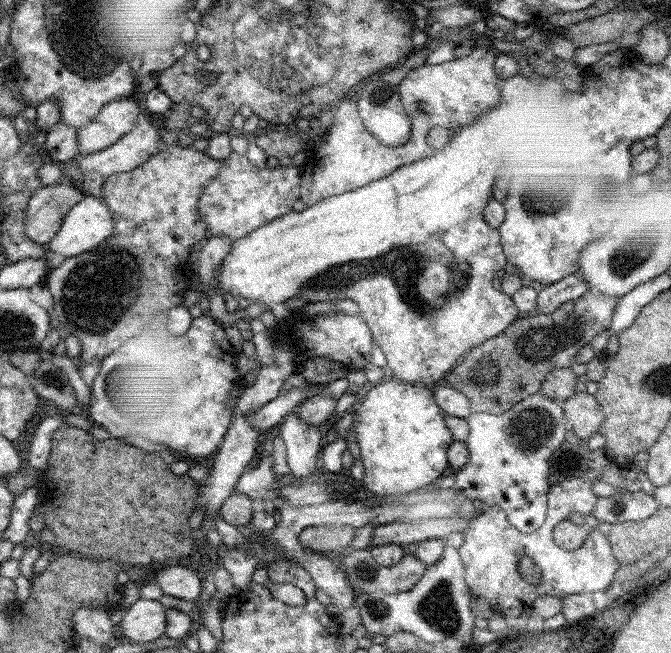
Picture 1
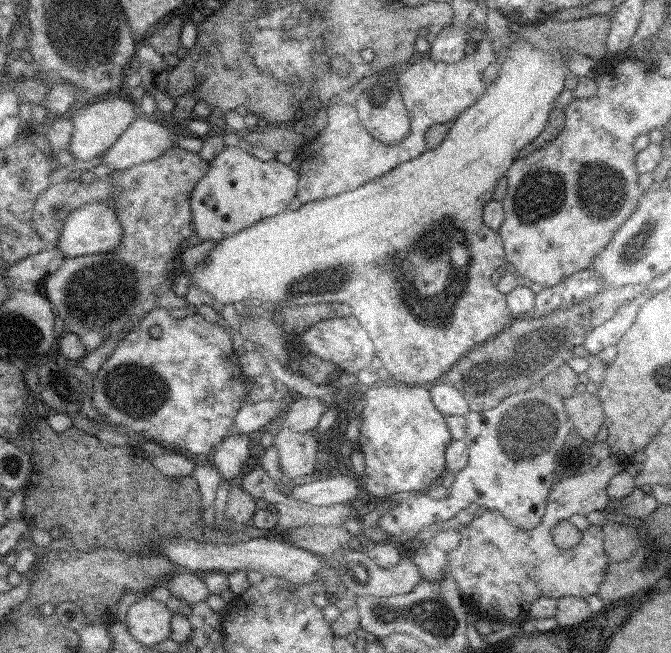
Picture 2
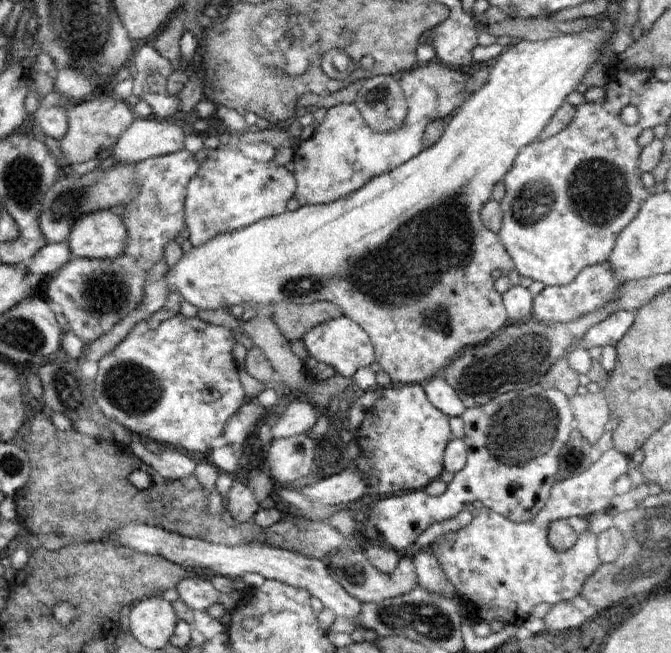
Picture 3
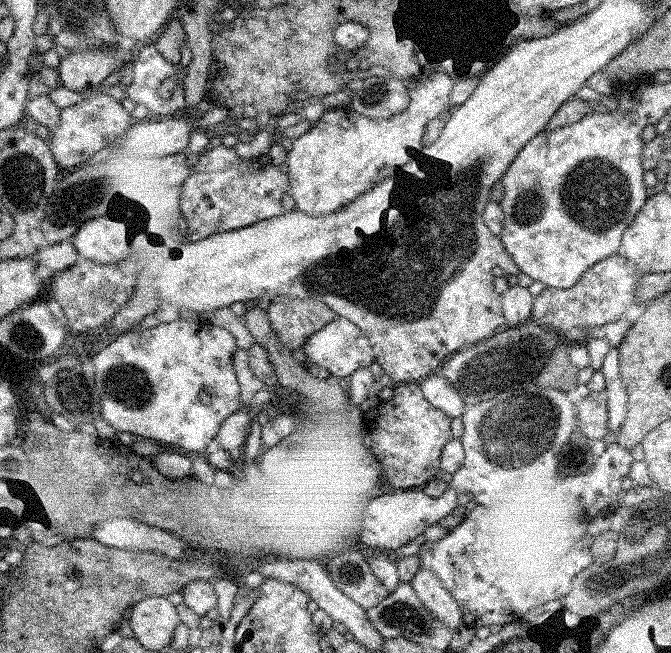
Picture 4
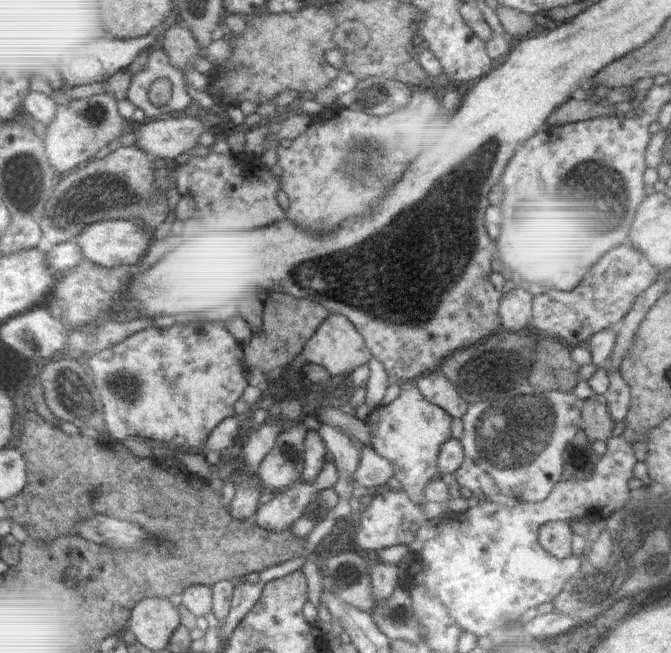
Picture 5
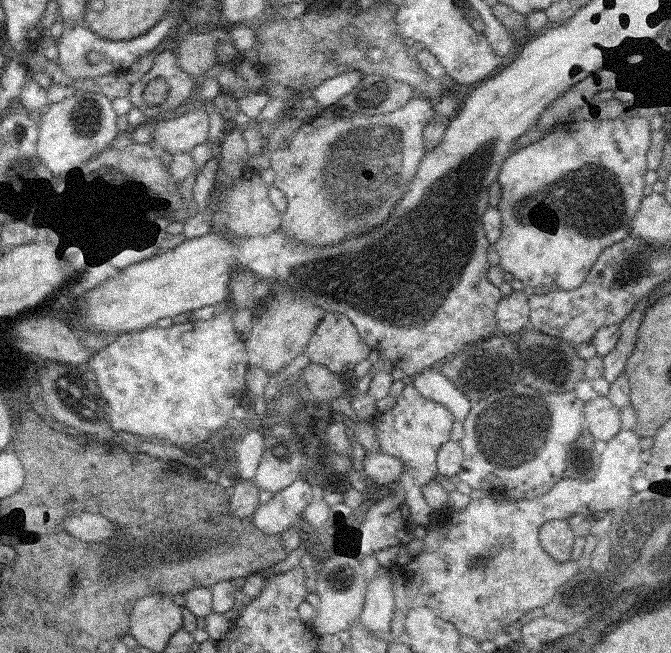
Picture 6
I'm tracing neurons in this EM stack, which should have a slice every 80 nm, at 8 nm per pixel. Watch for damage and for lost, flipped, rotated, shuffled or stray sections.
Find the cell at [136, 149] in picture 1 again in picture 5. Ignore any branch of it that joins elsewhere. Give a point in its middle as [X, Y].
[166, 139]

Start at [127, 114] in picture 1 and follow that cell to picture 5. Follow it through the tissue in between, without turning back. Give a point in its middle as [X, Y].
[81, 129]

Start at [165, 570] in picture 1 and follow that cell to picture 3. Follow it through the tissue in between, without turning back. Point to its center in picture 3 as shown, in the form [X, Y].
[197, 593]

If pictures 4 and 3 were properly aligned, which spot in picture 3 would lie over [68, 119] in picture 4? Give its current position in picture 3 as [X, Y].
[68, 119]

